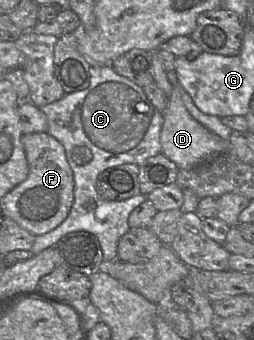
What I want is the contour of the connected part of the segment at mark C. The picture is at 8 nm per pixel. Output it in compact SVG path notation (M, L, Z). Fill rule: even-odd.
M91 66L90 83L86 89L65 93L58 101L39 108L45 113L48 120L47 133L64 146L67 161L74 176L74 201L67 218L50 232L36 236L30 250L33 254L38 254L48 247L54 246L66 234L84 230L97 236L103 251L103 260L117 259L118 241L130 229L128 224L130 213L148 199L147 195L139 193L123 201L103 200L97 193L97 178L108 168L126 163L140 165L147 158L162 153L160 135L164 122L163 112L154 107L142 87L116 73L112 66Z

